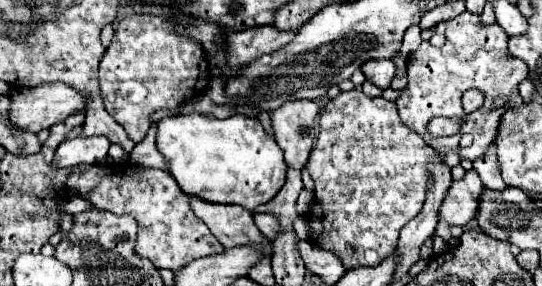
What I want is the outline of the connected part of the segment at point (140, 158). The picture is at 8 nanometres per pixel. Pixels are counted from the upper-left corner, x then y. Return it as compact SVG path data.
M153 122L153 125L150 125L148 133L145 139L143 139L143 143L137 143L135 149L131 151L131 163L133 163L133 165L155 167L155 169L167 171L165 159L159 155L156 147L157 123L158 122Z

